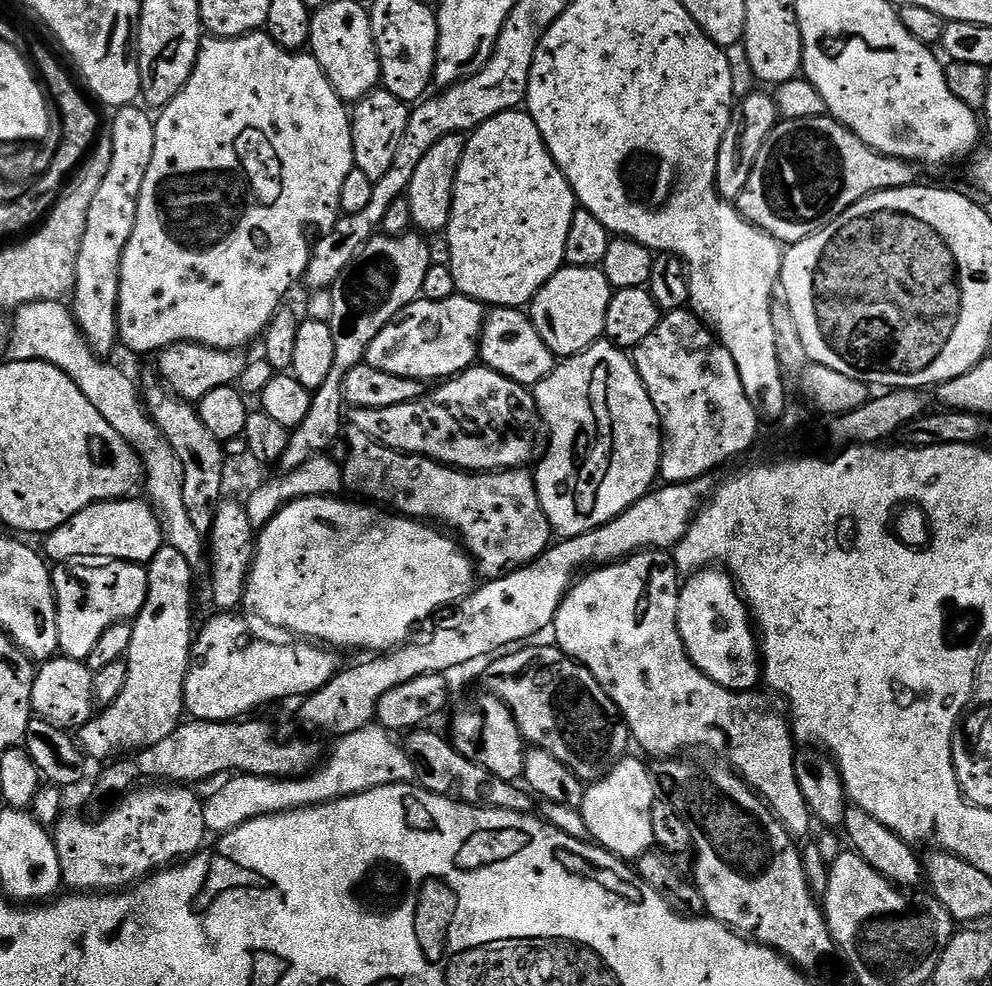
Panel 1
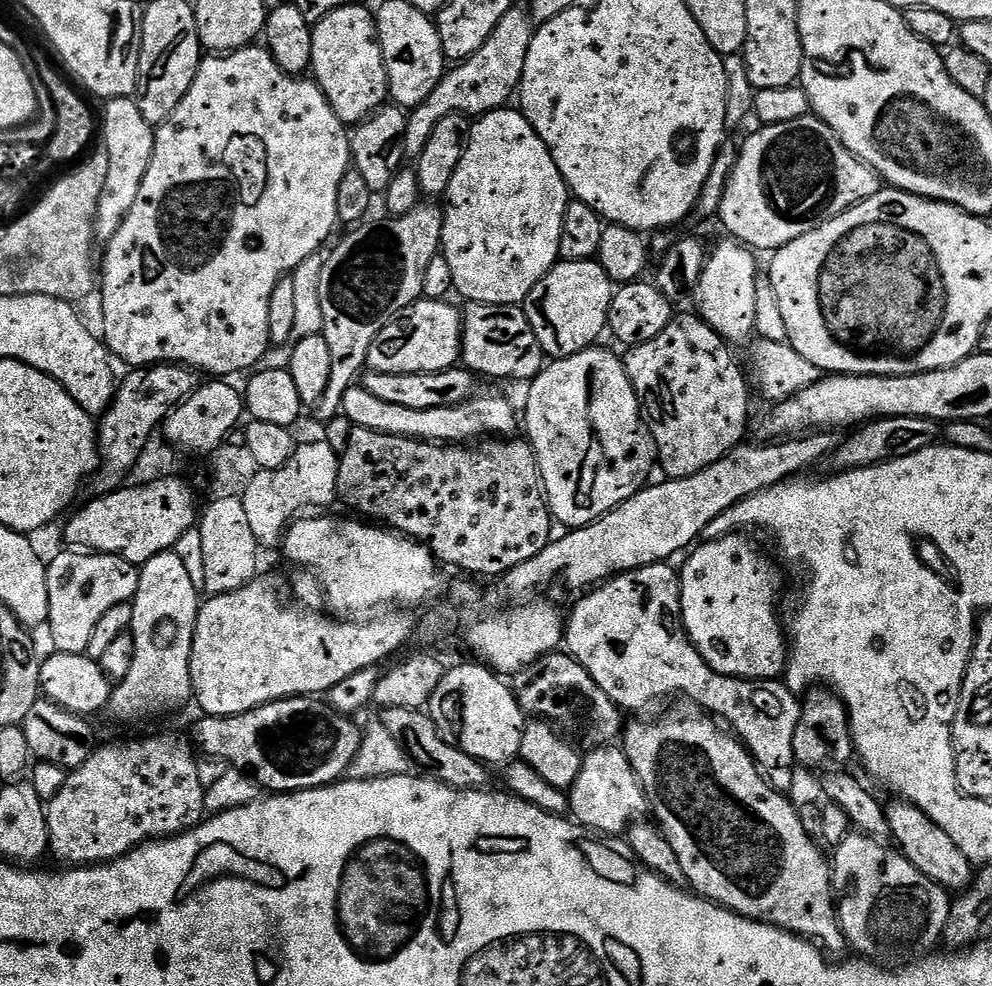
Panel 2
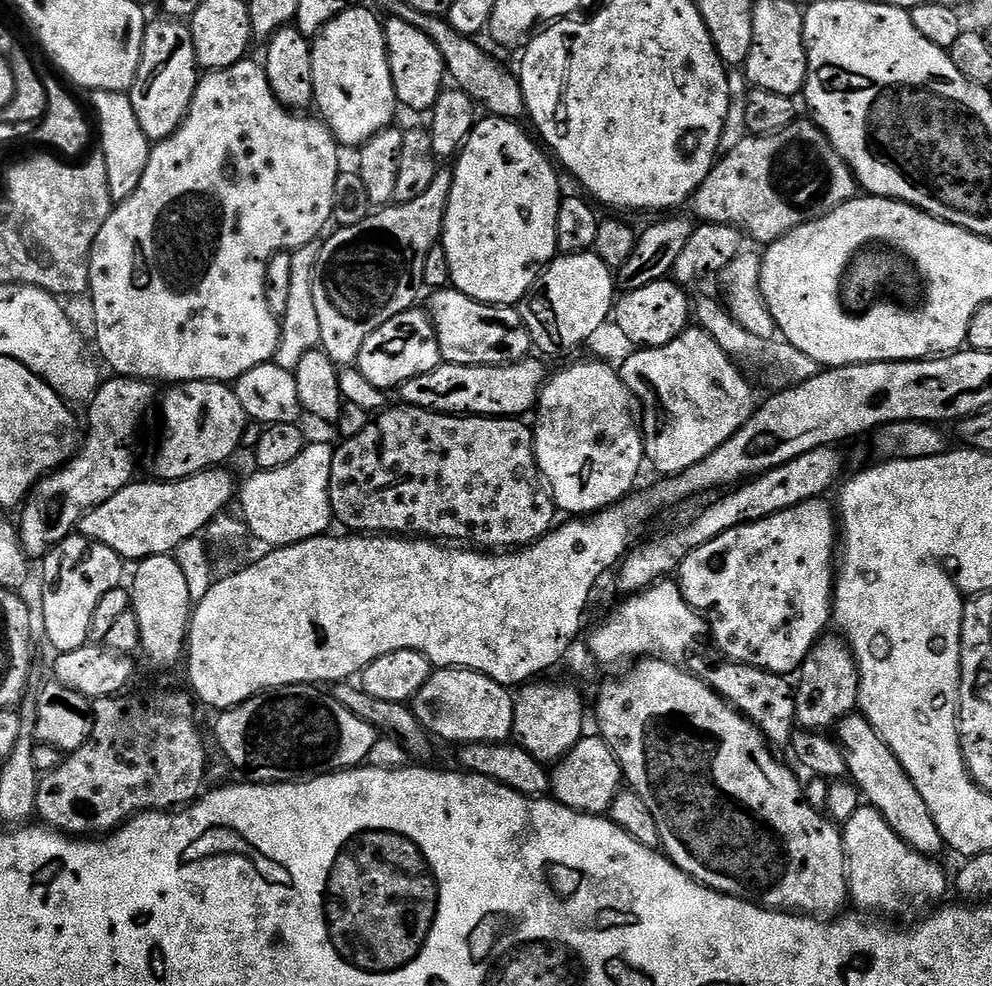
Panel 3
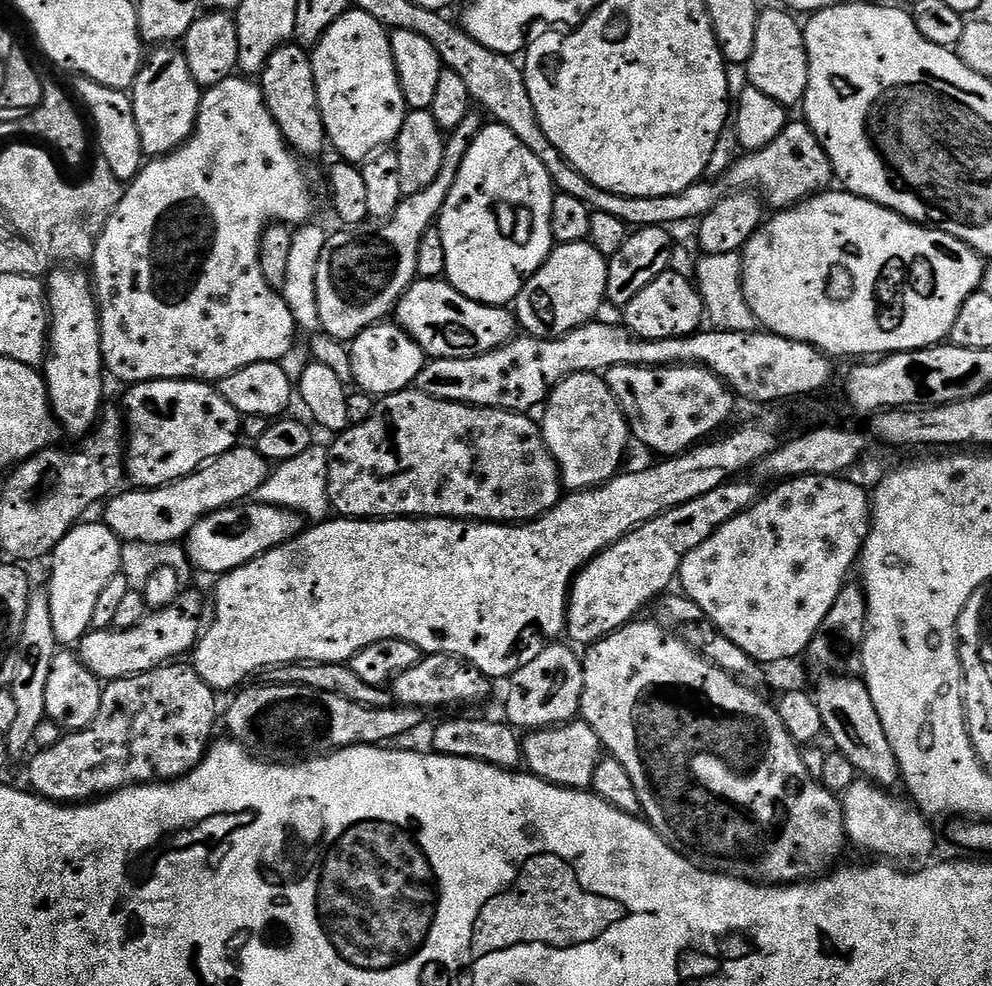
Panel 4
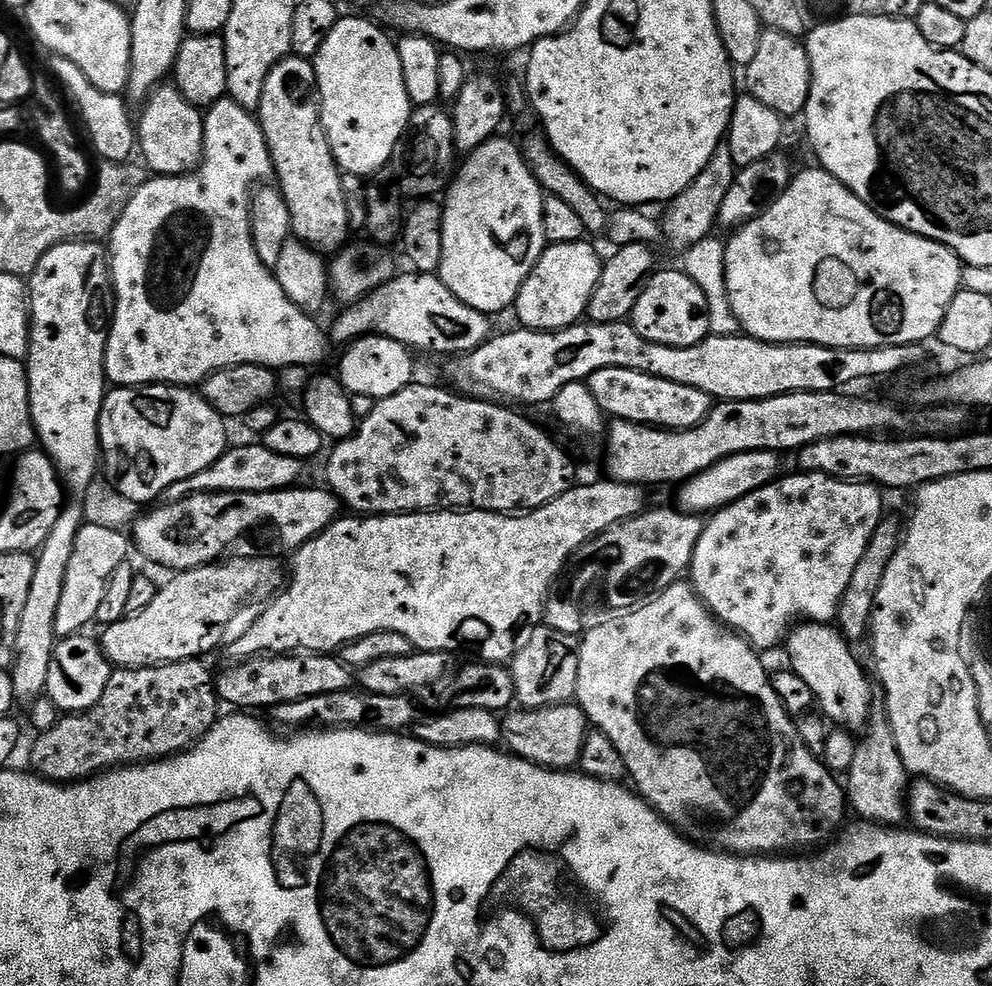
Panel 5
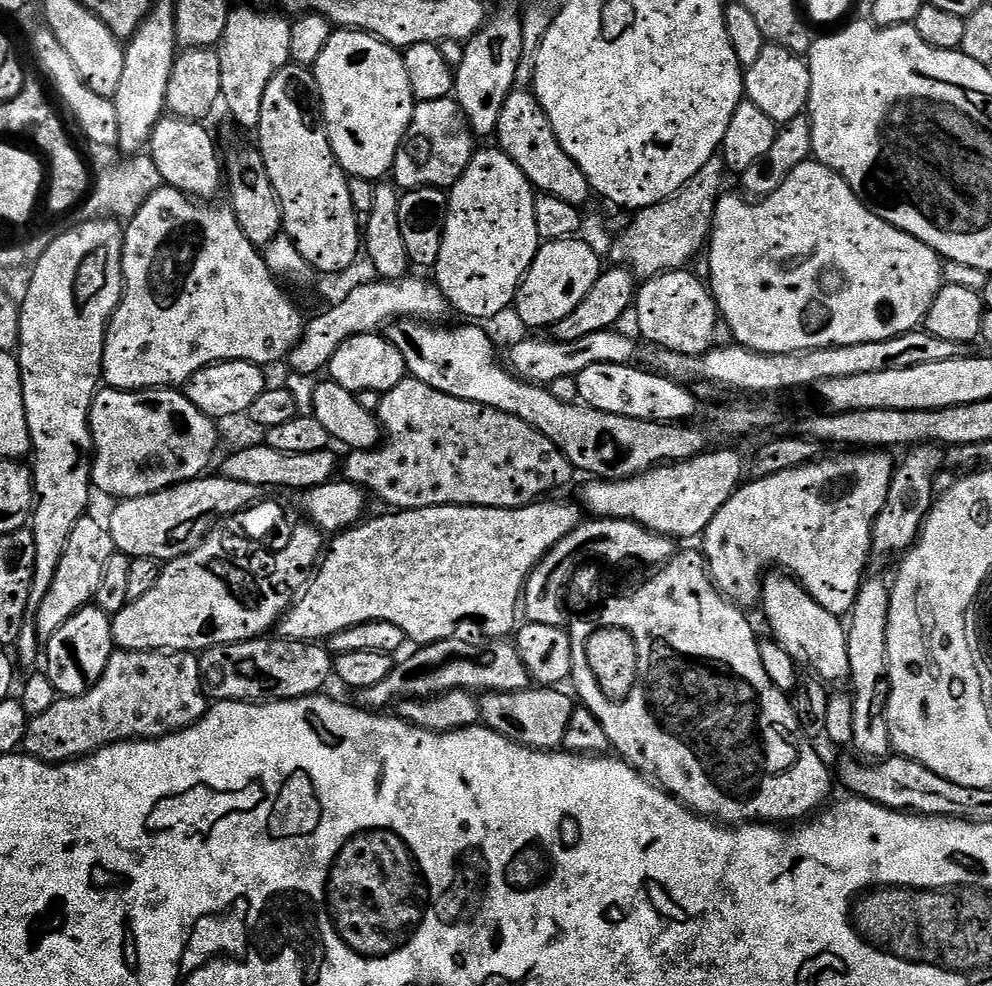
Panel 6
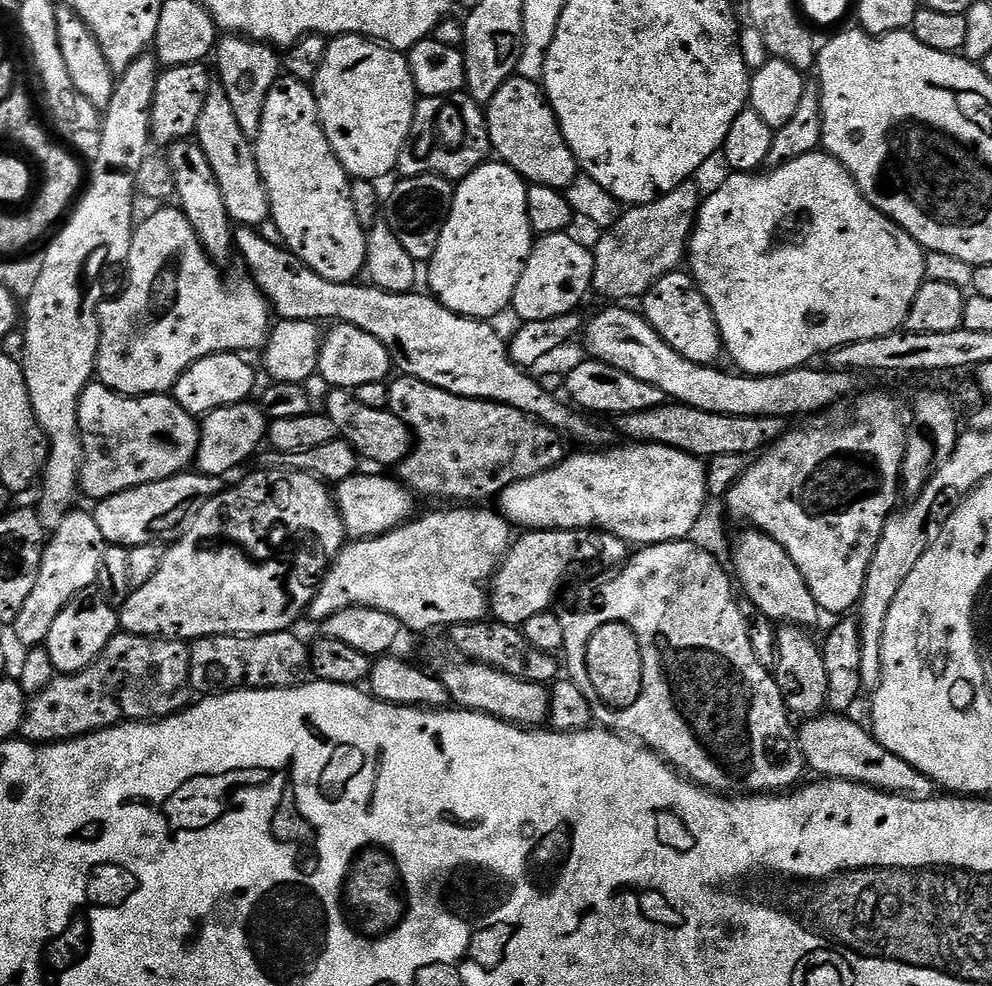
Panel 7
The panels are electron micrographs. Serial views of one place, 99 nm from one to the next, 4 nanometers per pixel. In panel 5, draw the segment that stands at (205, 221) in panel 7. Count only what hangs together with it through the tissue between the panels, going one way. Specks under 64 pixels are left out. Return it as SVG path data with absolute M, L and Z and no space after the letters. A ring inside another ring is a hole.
M172 82L159 85L143 108L144 113L138 116L138 152L144 155L142 160L149 173L156 176L186 176L195 173L204 159L204 116L201 109L195 108Z

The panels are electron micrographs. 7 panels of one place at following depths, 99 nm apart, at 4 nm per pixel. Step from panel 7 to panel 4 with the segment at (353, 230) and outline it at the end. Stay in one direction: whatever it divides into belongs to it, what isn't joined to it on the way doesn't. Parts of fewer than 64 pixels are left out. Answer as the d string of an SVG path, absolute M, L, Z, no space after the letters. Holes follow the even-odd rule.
M289 42L274 50L274 54L270 54L263 72L258 77L258 83L264 91L264 105L270 110L289 148L304 158L316 156L326 148L324 123L309 49L299 48L295 42Z

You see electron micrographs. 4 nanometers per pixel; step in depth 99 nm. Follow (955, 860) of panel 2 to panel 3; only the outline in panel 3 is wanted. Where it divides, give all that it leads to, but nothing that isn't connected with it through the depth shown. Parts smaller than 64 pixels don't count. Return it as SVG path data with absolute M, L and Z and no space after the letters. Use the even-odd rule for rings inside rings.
M863 714L843 716L834 725L834 739L844 751L848 776L859 789L861 797L880 811L882 818L890 822L894 834L898 834L898 838L906 841L915 852L939 857L939 852L945 851L946 845L934 822L934 814L930 814L930 806L926 806L922 794L918 794L918 786L914 786L910 774L906 774L902 762L894 758L890 746L886 746L878 730L870 726Z

